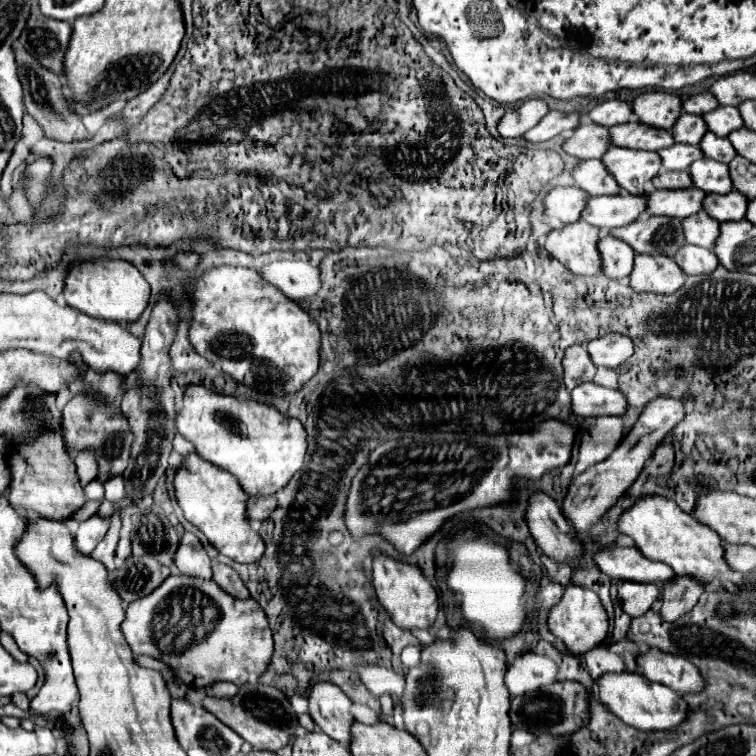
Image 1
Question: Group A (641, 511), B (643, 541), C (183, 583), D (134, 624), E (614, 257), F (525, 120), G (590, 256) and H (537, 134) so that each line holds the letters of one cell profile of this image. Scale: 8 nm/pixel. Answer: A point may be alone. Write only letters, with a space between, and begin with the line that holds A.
A B
C D
E
F
G
H

